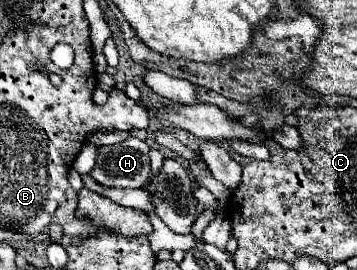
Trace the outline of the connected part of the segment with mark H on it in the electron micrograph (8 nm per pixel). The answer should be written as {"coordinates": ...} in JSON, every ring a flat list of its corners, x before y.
{"coordinates":[[134,137,122,143,100,147,96,167,90,177,104,187,144,187,150,179,150,147]]}

